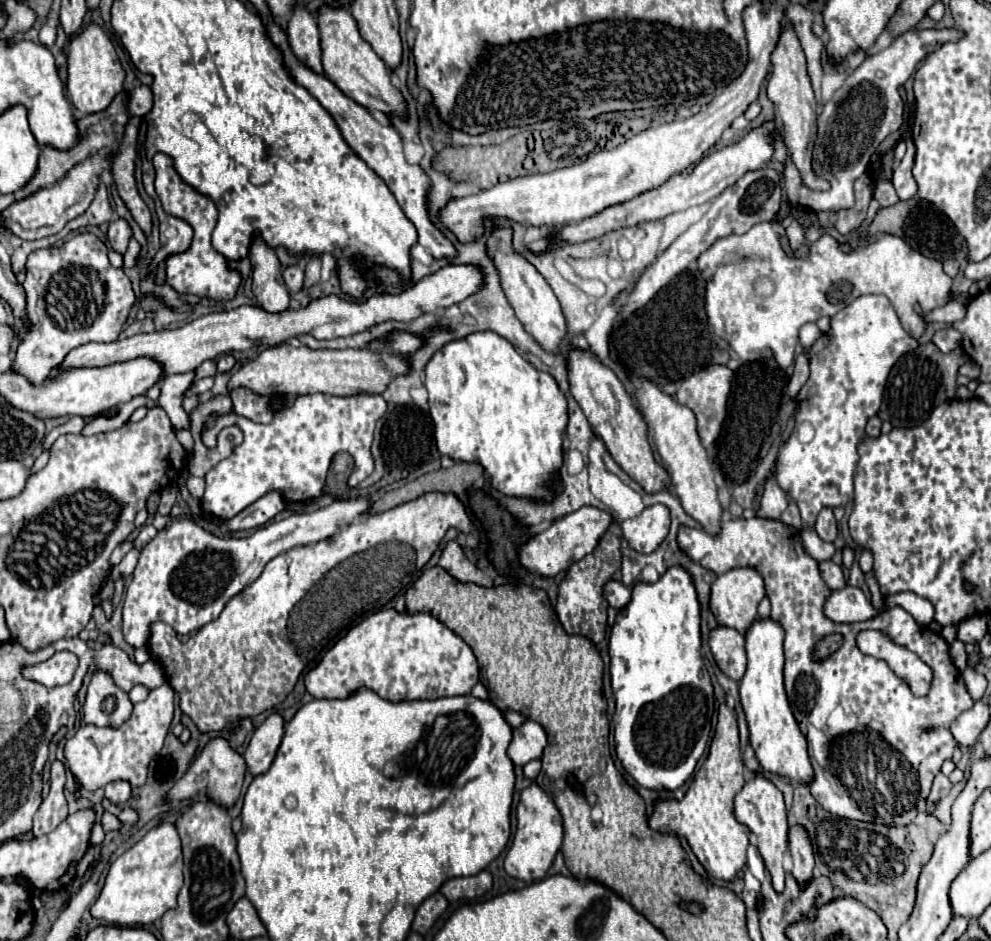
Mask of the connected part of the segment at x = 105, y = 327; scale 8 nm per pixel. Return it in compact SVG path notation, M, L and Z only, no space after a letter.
M77 234L69 242L65 242L59 248L47 248L47 250L35 250L27 258L27 278L23 282L27 292L27 314L33 322L31 332L23 332L23 322L19 320L17 334L23 334L23 342L17 348L17 358L13 360L11 368L15 372L25 374L31 384L41 384L53 368L63 364L65 356L89 342L113 342L121 334L129 310L135 302L135 294L131 288L129 278L123 274L123 268L113 268L107 258L107 246L95 236L95 234Z

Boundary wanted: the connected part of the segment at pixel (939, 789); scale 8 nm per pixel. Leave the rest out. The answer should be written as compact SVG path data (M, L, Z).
M939 772L939 774L935 776L935 780L933 780L931 794L929 794L927 802L929 802L929 804L935 804L935 802L937 802L937 800L941 800L943 796L947 796L951 788L953 788L953 784L949 782L949 778L947 778L945 774L941 774L941 772Z

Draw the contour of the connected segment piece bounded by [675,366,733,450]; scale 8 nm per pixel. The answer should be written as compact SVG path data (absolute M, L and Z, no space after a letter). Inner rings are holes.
M709 366L693 376L689 376L687 380L683 380L681 388L677 390L675 398L679 404L691 408L697 416L697 430L701 436L701 442L707 450L715 448L715 442L723 430L723 422L727 416L727 400L731 394L731 380L733 380L733 372L727 366Z

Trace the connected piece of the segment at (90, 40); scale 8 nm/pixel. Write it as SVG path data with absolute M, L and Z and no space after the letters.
M89 24L81 34L77 34L67 46L67 60L69 60L69 78L67 78L67 92L73 102L73 106L83 114L95 114L103 112L111 100L121 92L125 82L125 70L115 54L115 48L109 40L109 36L97 26Z

